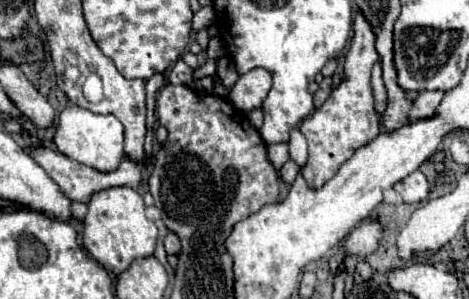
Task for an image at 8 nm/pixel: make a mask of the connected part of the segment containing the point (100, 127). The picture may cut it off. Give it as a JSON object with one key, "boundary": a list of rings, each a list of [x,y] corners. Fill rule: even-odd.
{"boundary":[[[66,106],[58,118],[58,126],[56,126],[56,134],[54,134],[54,144],[58,148],[58,152],[62,152],[64,156],[86,164],[90,168],[96,168],[98,172],[114,172],[118,168],[118,164],[124,158],[124,128],[120,124],[120,120],[112,114],[102,116],[102,114],[92,114],[86,108],[80,106]]]}

